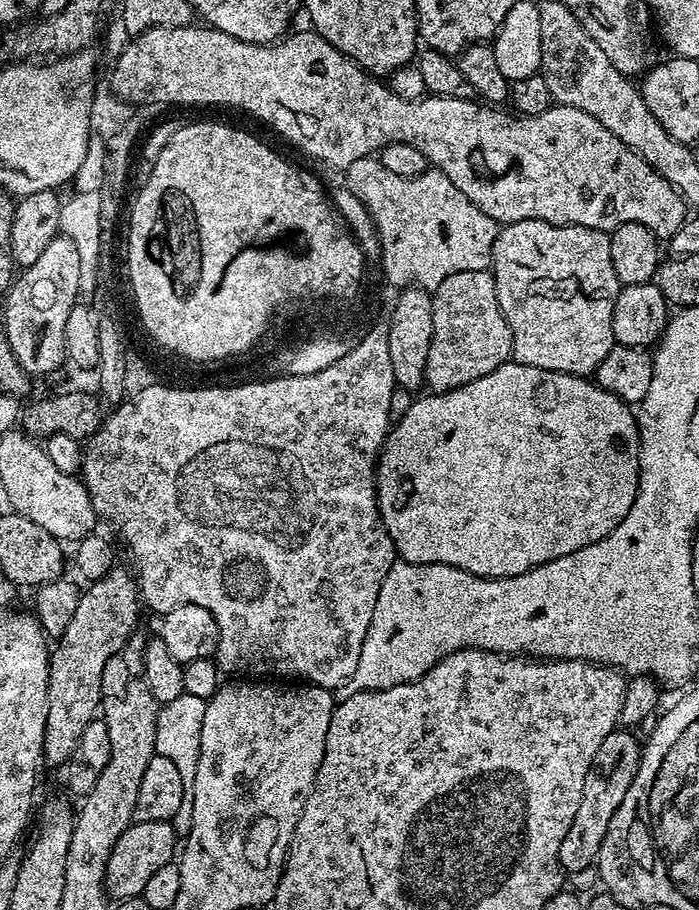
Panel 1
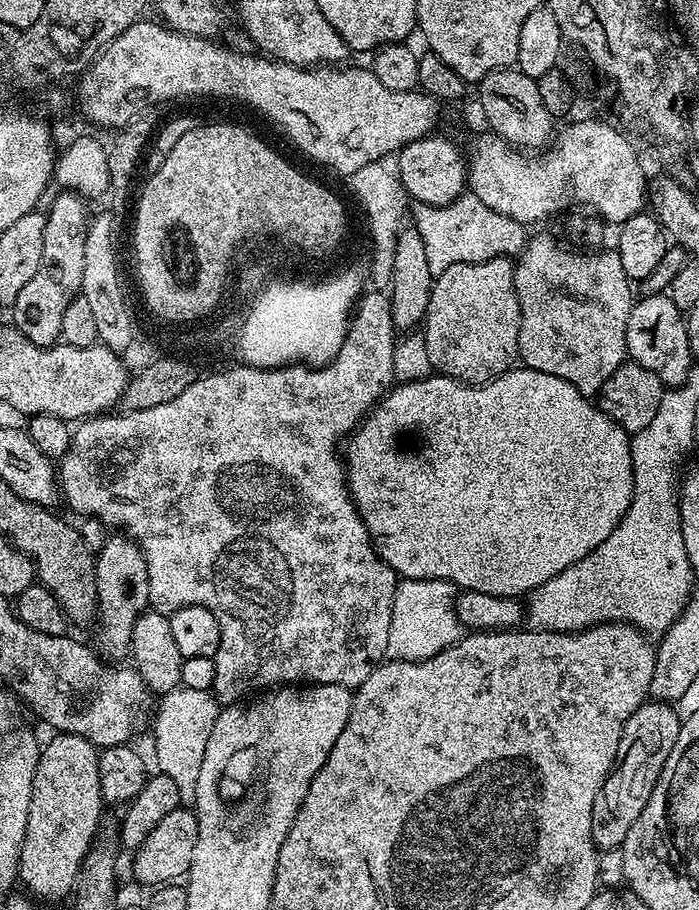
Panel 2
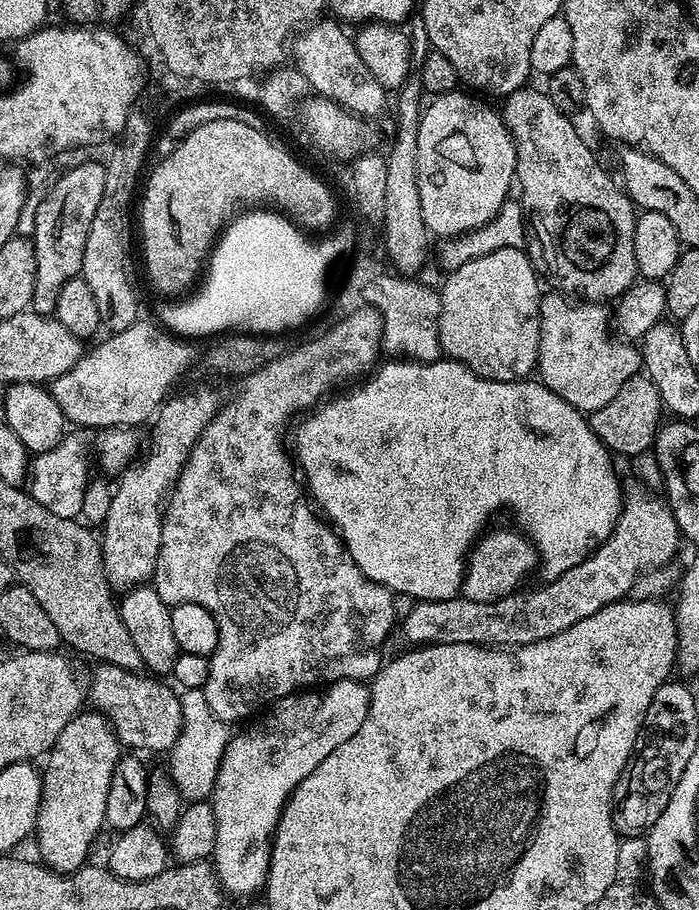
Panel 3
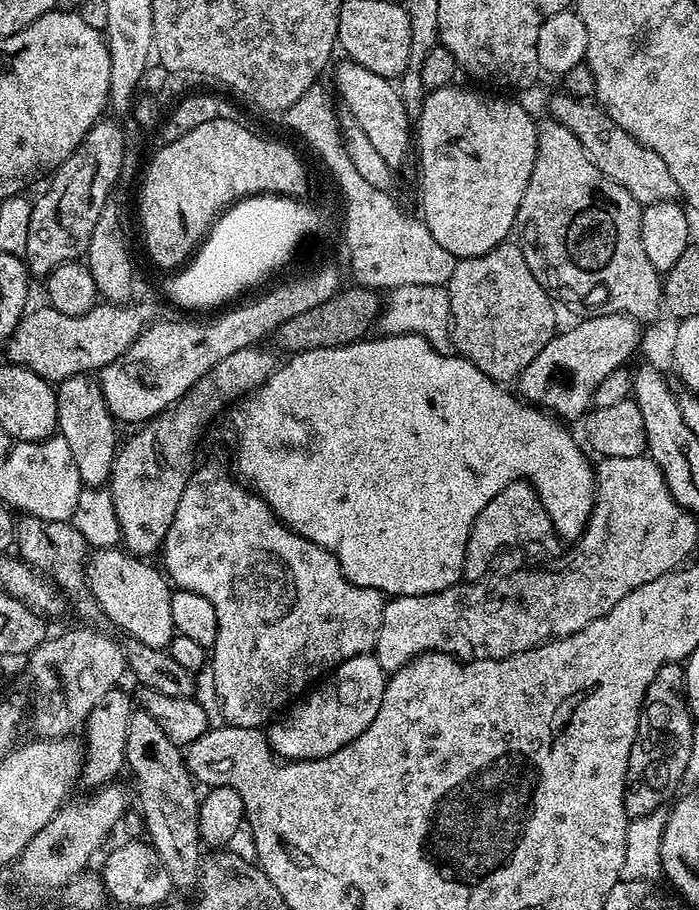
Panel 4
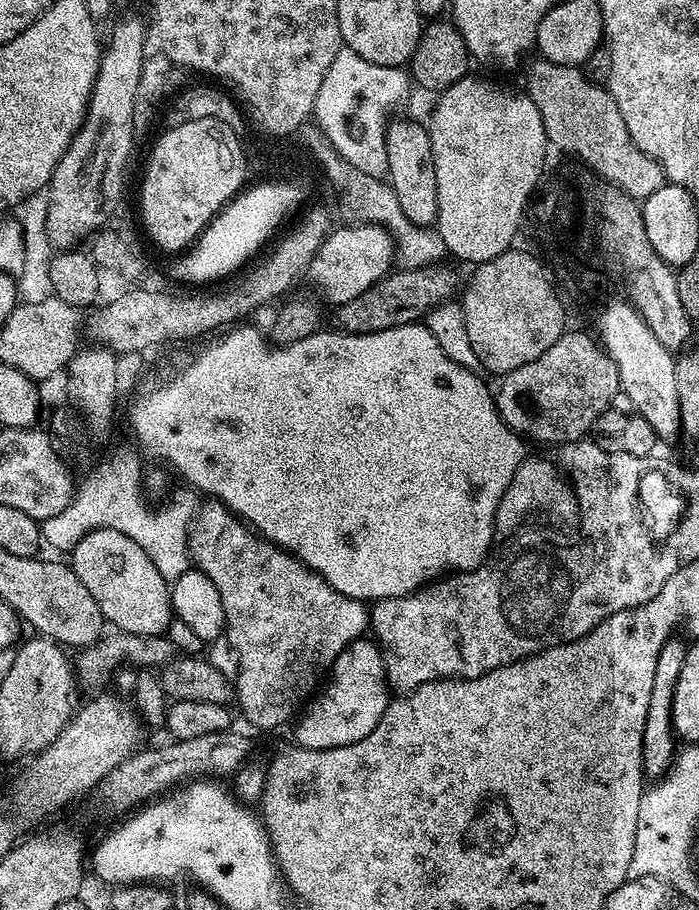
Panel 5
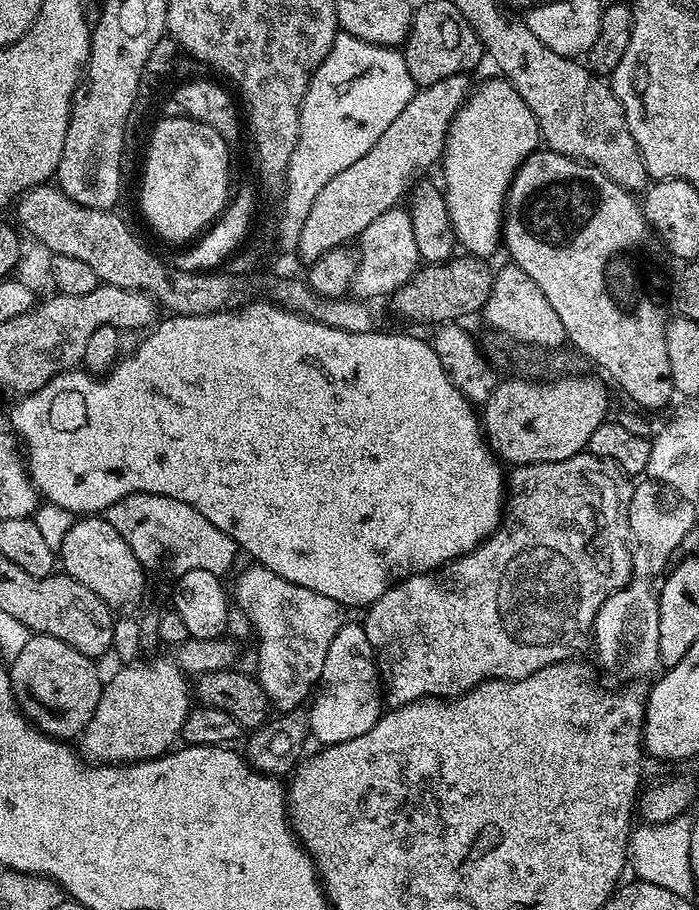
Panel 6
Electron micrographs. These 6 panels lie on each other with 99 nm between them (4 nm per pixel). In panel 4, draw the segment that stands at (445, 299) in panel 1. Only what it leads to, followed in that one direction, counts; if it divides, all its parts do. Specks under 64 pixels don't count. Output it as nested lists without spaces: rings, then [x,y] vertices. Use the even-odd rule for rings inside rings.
[[[505,242],[481,256],[465,256],[457,259],[453,276],[447,282],[450,310],[452,311],[452,343],[455,351],[469,360],[482,374],[497,382],[515,381],[522,370],[538,357],[542,348],[558,332],[556,308],[553,297],[530,274],[526,258],[519,243]]]

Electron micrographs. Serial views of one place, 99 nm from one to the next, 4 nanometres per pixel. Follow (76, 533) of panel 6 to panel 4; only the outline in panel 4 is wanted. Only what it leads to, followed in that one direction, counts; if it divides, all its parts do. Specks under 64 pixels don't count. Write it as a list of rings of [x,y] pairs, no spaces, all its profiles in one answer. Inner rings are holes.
[[[123,547],[98,548],[87,561],[87,583],[95,607],[112,624],[117,624],[124,636],[156,649],[167,649],[176,632],[170,614],[173,589],[159,567],[147,559],[133,556]]]

